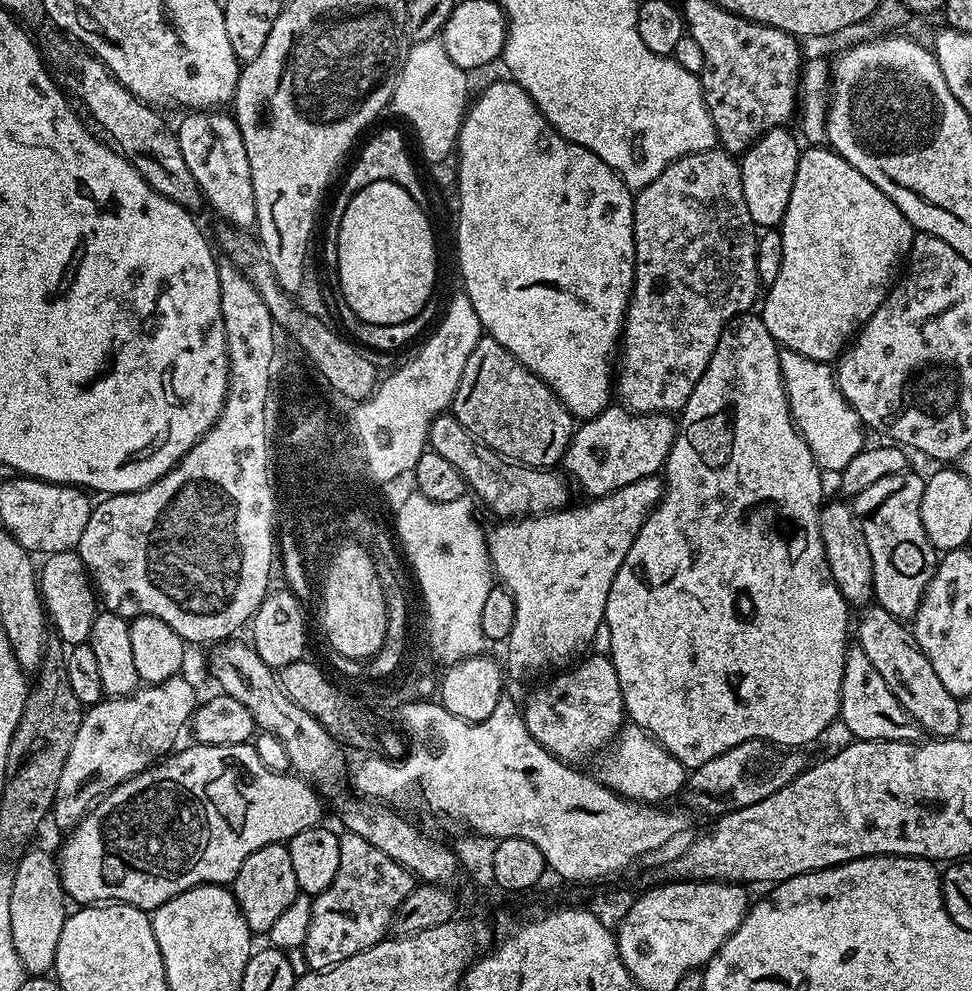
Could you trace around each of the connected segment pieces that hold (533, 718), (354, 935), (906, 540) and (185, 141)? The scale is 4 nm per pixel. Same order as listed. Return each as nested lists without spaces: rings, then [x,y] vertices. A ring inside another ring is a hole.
[[[595,654],[589,657],[573,663],[567,670],[557,671],[549,684],[534,689],[522,704],[526,730],[547,752],[565,762],[580,762],[576,760],[584,760],[595,752],[603,753],[615,741],[626,720],[622,690],[611,659]]]
[[[345,831],[343,835],[340,836],[340,845],[338,846],[338,874],[334,874],[334,882],[330,882],[330,886],[326,890],[322,890],[322,894],[318,894],[312,901],[310,926],[302,947],[304,960],[308,963],[307,967],[313,972],[326,972],[329,968],[333,968],[334,965],[346,962],[346,958],[350,958],[354,954],[358,954],[362,950],[366,950],[370,946],[374,946],[380,940],[385,939],[385,937],[389,935],[392,926],[392,919],[398,910],[398,906],[402,906],[402,902],[406,902],[406,898],[412,892],[413,887],[414,877],[407,868],[403,868],[401,864],[394,862],[394,858],[382,854],[382,850],[378,850],[378,846],[370,846],[370,842],[366,842],[366,838],[358,838],[358,834]]]
[[[905,470],[898,474],[886,474],[886,478],[878,478],[878,482],[866,486],[866,490],[862,490],[850,500],[854,514],[862,526],[862,534],[866,534],[866,546],[870,546],[870,562],[874,562],[872,594],[875,603],[901,622],[915,617],[918,606],[924,597],[924,591],[927,590],[928,583],[934,578],[938,563],[938,549],[928,541],[920,513],[925,477],[912,471]]]
[[[192,110],[175,129],[177,144],[181,148],[182,158],[190,168],[194,181],[203,192],[207,207],[212,207],[224,219],[223,223],[239,229],[251,229],[256,222],[254,206],[254,182],[250,182],[250,162],[246,158],[246,146],[242,142],[240,127],[236,124],[235,115],[224,113],[224,110]]]

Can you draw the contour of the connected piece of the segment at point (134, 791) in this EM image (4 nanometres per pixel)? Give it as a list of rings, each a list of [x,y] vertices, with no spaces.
[[[192,742],[189,744],[189,748],[184,748],[181,752],[173,751],[153,764],[152,767],[142,770],[137,776],[131,776],[126,782],[122,782],[117,788],[100,797],[93,804],[91,810],[80,819],[80,823],[67,833],[68,841],[61,846],[60,852],[58,851],[58,863],[60,865],[60,881],[69,901],[77,900],[75,903],[80,906],[119,902],[133,904],[135,908],[155,910],[168,899],[200,884],[231,885],[232,881],[236,879],[242,862],[246,862],[246,858],[250,858],[250,854],[254,854],[254,850],[267,844],[284,844],[292,840],[294,834],[302,834],[302,830],[315,828],[321,823],[320,815],[323,814],[325,805],[322,803],[319,791],[299,774],[272,772],[266,766],[262,766],[262,758],[258,758],[255,743],[198,744]]]

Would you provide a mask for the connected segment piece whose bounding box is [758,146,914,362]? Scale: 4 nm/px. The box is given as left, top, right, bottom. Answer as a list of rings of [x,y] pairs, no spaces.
[[[805,147],[800,153],[794,190],[790,192],[786,214],[778,225],[782,234],[782,267],[778,270],[778,278],[767,285],[762,296],[764,309],[759,309],[758,314],[766,322],[766,330],[773,334],[820,332],[819,359],[832,362],[849,347],[856,333],[888,297],[912,248],[914,229],[902,210],[898,210],[898,206],[894,206],[894,202],[886,198],[866,174],[854,170],[854,166],[831,147],[812,147],[816,148]]]

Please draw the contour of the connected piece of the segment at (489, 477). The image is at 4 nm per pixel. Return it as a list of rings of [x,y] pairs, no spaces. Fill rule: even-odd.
[[[440,414],[432,421],[432,424],[429,426],[427,447],[433,452],[442,454],[442,458],[446,458],[446,462],[453,464],[454,470],[458,470],[464,476],[465,485],[471,491],[472,488],[476,491],[477,497],[475,496],[475,499],[477,501],[480,499],[494,515],[500,516],[496,518],[499,518],[501,521],[523,518],[533,514],[558,512],[562,508],[569,507],[569,481],[559,471],[545,470],[543,468],[527,468],[524,464],[517,464],[508,460],[505,456],[498,455],[493,448],[486,446],[474,434],[470,434],[470,430],[466,430],[466,426],[462,426],[462,422],[458,422],[455,416],[451,414]]]

